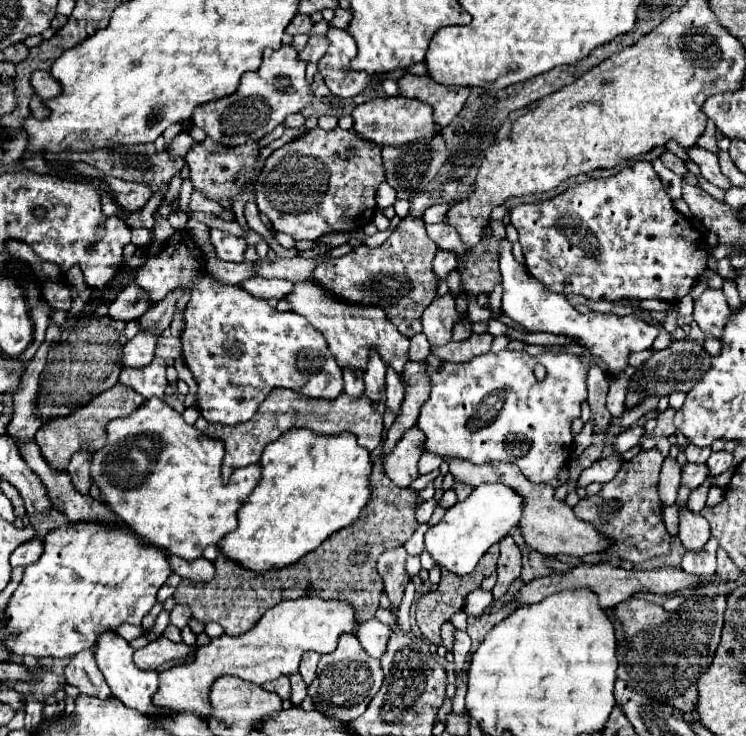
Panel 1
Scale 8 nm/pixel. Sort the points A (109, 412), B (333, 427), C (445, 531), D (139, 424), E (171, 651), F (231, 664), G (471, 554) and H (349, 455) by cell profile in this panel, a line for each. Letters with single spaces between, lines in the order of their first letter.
A
B
C G
D
E
F
H

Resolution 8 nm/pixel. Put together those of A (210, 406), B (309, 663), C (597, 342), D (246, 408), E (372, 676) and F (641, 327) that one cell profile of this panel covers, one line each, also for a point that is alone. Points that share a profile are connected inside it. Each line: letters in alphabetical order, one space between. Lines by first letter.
A D
B
C F
E

